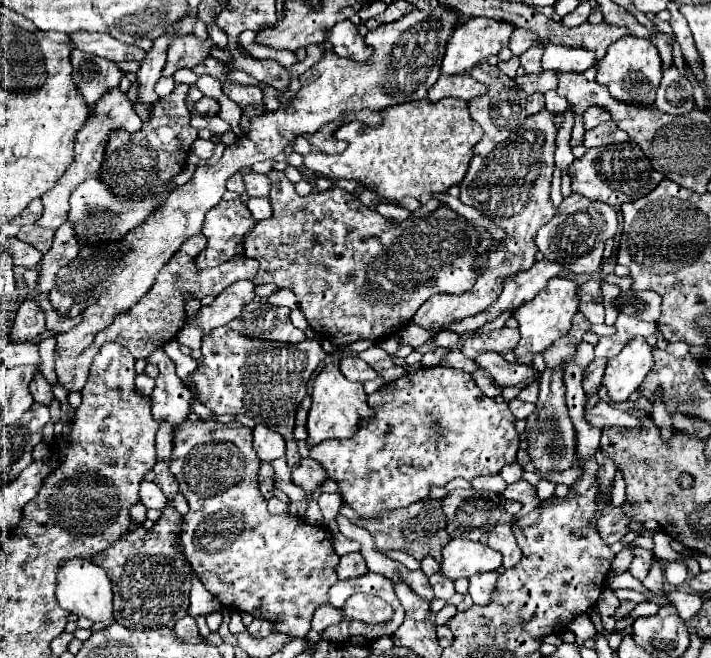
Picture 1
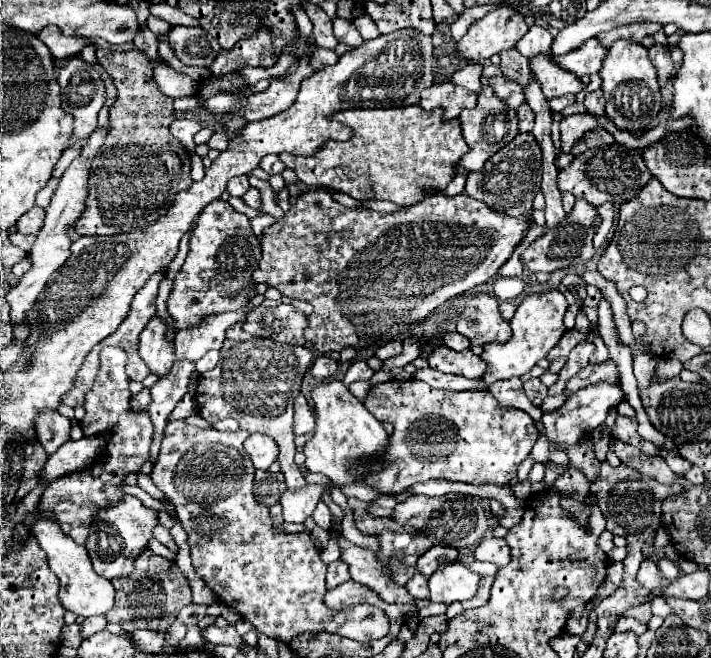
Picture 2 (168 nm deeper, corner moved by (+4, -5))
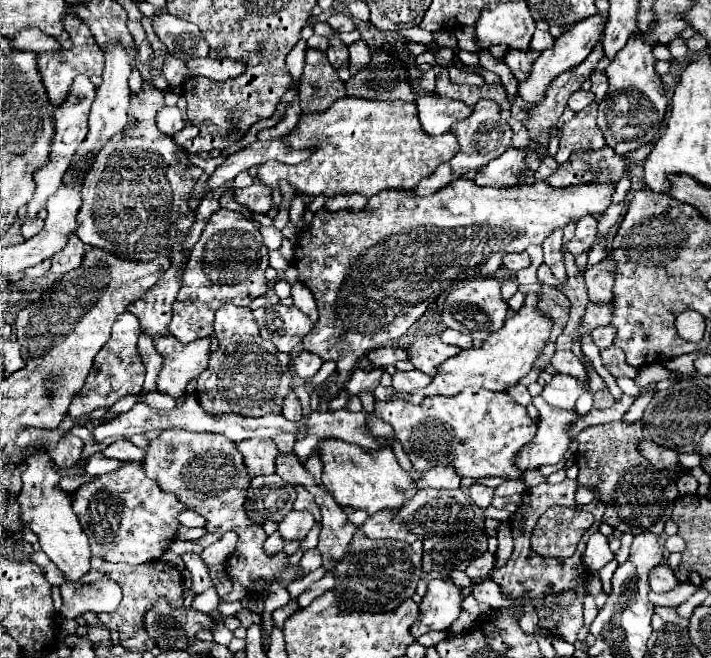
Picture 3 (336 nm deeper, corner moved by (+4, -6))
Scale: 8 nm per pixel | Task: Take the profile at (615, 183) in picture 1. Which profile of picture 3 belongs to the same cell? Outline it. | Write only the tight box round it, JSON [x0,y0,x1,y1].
[546,147,628,187]

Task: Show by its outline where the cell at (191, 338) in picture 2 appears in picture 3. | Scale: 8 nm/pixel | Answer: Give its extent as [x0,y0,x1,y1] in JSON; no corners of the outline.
[154,335,212,397]

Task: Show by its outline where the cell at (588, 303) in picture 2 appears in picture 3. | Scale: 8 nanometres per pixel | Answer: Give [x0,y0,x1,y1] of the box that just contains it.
[584,257,614,305]

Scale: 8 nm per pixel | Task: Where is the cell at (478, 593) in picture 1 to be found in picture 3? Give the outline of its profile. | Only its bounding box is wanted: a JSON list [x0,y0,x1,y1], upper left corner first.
[472,579,508,609]

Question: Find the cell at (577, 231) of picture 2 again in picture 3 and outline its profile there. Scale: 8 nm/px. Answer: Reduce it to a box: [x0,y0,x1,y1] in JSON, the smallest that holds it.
[504,251,530,273]

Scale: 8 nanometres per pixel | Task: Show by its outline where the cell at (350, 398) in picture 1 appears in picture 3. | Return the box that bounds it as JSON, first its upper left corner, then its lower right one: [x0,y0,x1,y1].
[314,439,416,515]

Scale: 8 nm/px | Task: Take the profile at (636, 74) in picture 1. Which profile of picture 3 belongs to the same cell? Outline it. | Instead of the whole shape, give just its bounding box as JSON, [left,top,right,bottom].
[598,35,668,155]

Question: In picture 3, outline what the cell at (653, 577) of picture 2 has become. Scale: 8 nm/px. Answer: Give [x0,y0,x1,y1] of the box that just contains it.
[648,565,678,593]

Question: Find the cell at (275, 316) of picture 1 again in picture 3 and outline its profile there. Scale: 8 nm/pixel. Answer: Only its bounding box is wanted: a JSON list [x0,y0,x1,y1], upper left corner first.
[252,305,312,353]

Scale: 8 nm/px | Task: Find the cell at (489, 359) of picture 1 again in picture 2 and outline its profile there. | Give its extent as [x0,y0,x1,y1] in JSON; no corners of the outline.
[428,346,486,378]

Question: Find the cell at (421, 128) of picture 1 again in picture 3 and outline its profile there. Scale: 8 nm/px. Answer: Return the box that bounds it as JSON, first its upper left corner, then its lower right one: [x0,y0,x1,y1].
[258,97,458,197]

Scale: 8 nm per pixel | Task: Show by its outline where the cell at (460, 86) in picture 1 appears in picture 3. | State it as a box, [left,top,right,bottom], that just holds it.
[416,93,472,135]

